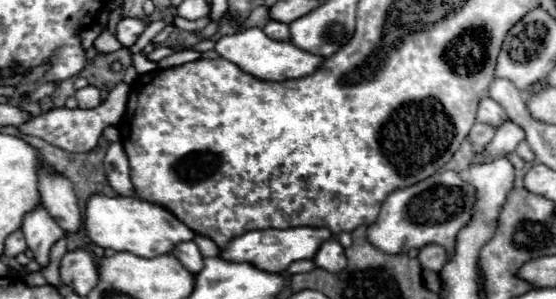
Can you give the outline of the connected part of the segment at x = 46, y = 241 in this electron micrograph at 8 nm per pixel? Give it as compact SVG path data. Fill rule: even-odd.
M43 205L35 207L33 211L29 211L23 217L21 231L25 235L27 247L33 251L33 255L41 267L45 267L49 261L51 245L65 235L63 229L55 223L55 219L47 213L47 209Z

